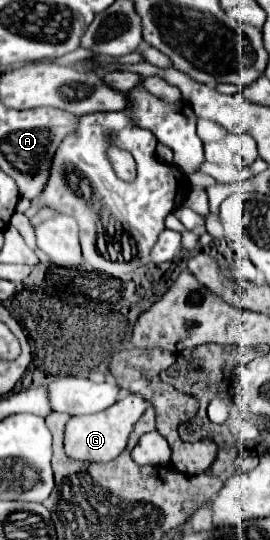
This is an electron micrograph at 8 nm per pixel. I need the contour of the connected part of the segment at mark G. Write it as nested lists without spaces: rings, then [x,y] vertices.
[[[127,394],[123,400],[117,400],[103,412],[89,416],[71,416],[65,428],[65,454],[71,460],[83,462],[109,462],[117,458],[127,446],[127,438],[135,426],[135,422],[145,412],[147,402],[139,394]]]

